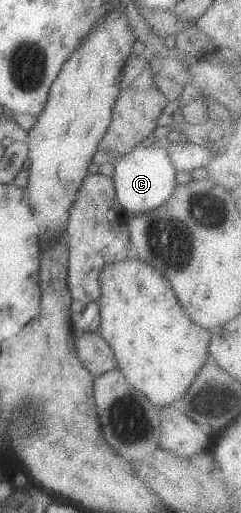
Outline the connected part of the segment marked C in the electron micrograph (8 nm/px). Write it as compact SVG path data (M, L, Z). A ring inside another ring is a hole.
M136 145L113 163L113 186L116 200L127 215L140 215L166 203L176 181L175 169L165 148Z

